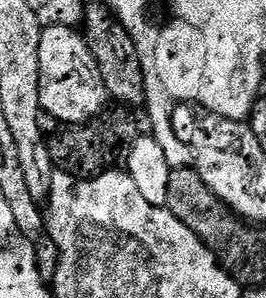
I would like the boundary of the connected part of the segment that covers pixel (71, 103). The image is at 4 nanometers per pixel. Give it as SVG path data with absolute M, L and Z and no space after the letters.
M48 25L39 42L39 102L42 113L46 117L54 116L54 121L63 124L84 124L92 121L92 116L100 117L110 100L99 62L95 62L95 54L91 54L84 35L77 28Z

